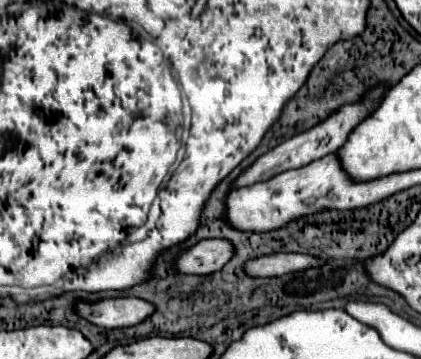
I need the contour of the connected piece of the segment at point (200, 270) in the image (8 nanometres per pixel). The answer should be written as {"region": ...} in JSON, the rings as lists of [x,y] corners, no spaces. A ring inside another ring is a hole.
{"region":[[[210,238],[182,252],[176,266],[180,272],[186,274],[212,274],[216,270],[222,270],[222,266],[230,262],[232,256],[234,256],[234,244],[230,240]]]}

